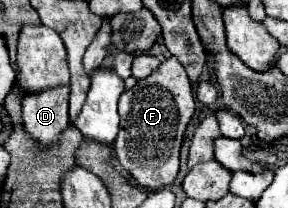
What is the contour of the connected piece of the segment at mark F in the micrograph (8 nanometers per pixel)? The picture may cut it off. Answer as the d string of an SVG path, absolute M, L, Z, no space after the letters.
M169 57L159 65L159 71L147 79L139 79L133 89L127 89L119 99L121 125L115 139L117 159L133 179L153 191L173 183L179 173L179 151L185 129L195 113L191 83L183 65Z

